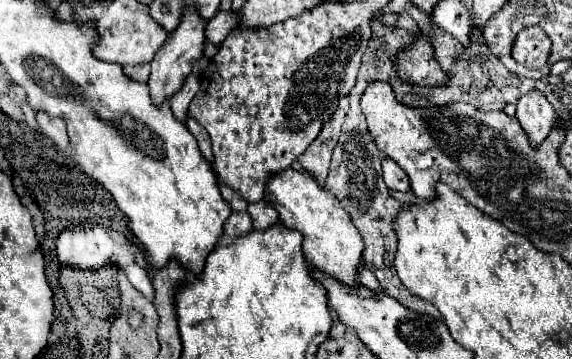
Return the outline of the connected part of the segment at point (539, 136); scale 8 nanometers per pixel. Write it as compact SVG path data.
M531 91L517 103L517 119L533 147L541 145L555 125L555 111L543 93Z

